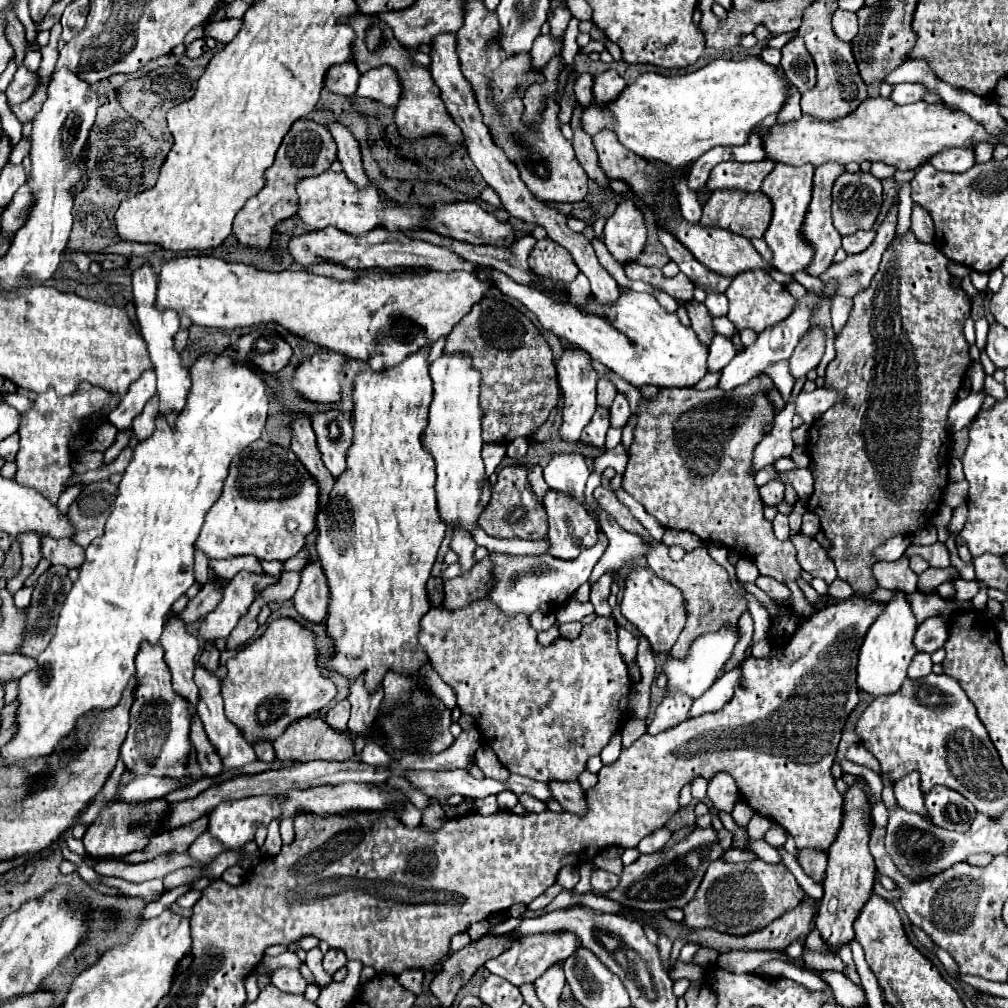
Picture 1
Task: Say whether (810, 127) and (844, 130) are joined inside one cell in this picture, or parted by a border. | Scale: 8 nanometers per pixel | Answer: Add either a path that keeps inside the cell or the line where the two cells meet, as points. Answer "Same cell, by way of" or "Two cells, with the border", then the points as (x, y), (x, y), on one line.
Same cell, by way of (827, 131)

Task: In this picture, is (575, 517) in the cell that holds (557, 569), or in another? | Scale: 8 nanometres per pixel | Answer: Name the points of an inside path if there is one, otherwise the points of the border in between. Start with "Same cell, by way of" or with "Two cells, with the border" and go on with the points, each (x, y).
Two cells, with the border (546, 554), (560, 560), (575, 560), (583, 551), (597, 544), (597, 533), (599, 532)

